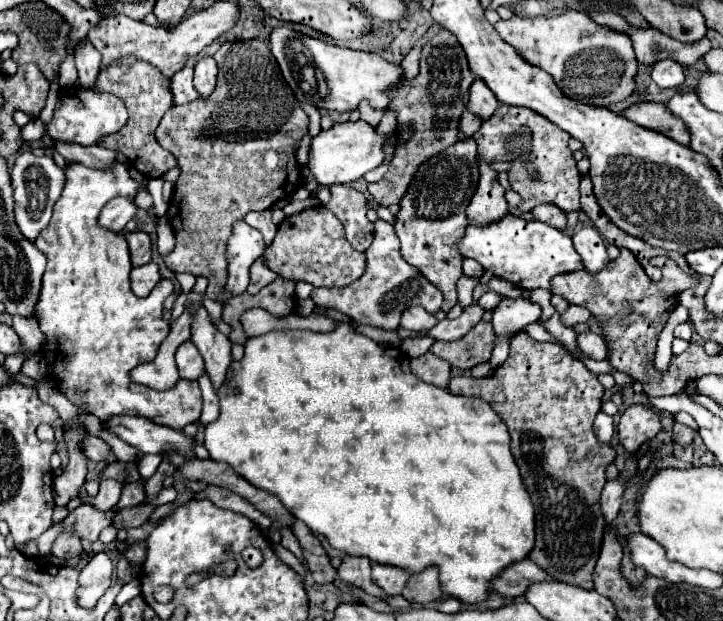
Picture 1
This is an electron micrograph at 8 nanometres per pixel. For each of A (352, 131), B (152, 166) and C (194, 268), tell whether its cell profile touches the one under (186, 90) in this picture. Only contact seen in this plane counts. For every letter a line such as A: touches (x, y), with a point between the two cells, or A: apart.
A: apart
B: touches (171, 92)
C: touches (186, 103)

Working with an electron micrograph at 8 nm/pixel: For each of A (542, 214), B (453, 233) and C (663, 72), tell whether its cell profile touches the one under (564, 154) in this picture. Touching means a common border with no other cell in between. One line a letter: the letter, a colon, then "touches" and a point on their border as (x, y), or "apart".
A: touches (552, 206)
B: touches (476, 147)
C: apart

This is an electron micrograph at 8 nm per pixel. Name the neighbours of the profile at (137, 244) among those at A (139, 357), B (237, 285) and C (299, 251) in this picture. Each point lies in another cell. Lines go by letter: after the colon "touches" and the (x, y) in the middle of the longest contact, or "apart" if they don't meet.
A: touches (127, 247)
B: apart
C: apart

